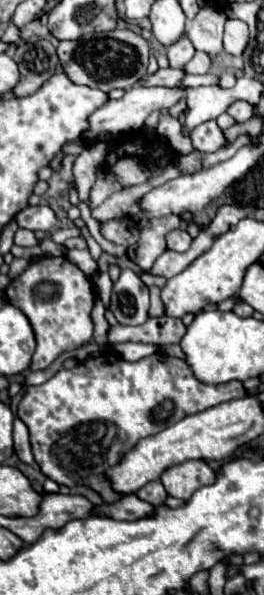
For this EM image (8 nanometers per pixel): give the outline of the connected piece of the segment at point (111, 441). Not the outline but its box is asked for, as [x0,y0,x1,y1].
[18,351,248,503]

